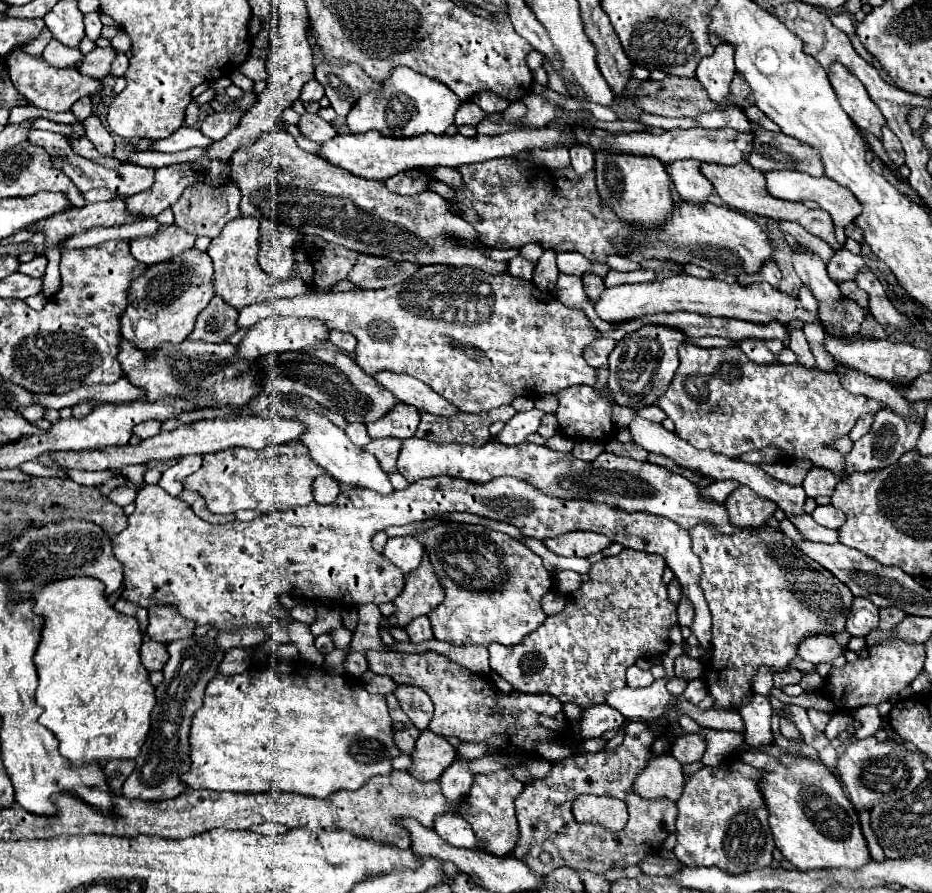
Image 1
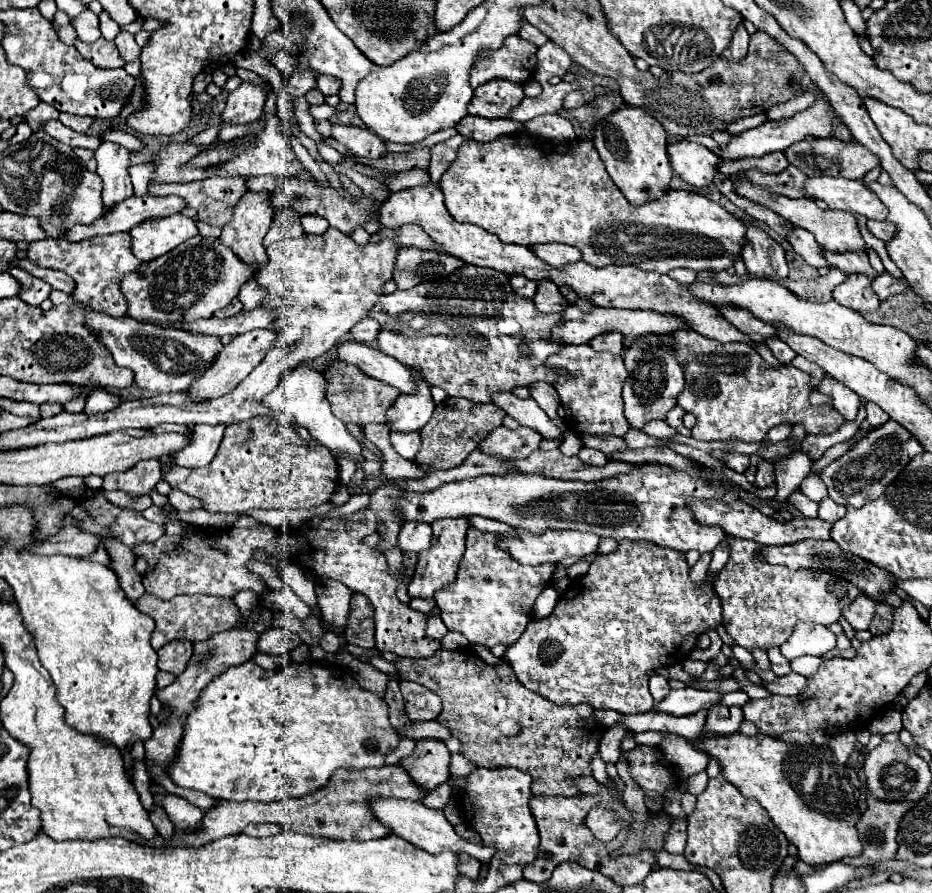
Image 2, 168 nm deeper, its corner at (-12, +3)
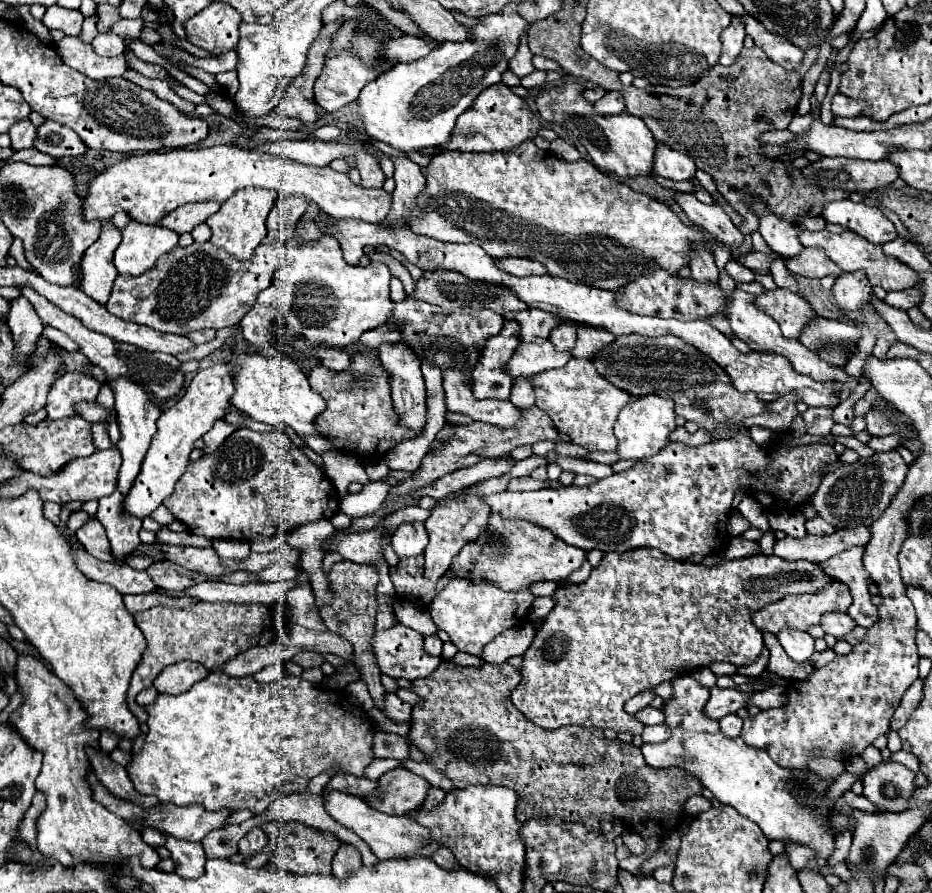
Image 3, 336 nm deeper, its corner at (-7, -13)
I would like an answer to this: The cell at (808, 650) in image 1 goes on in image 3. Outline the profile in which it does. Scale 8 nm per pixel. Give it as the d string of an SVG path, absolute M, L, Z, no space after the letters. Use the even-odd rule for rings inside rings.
M782 630L782 634L778 634L778 640L782 644L782 648L786 650L786 654L798 662L804 664L810 660L810 656L816 652L814 650L814 638L808 632L798 632L798 630Z

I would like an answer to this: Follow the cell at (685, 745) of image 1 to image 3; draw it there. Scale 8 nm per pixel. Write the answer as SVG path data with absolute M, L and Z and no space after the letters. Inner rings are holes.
M730 714L730 716L724 716L720 720L720 732L726 736L726 738L738 738L742 730L742 718L738 718L736 714Z

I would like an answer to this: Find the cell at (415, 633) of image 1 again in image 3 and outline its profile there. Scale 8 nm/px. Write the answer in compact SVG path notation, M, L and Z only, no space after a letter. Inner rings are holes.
M436 634L424 636L424 648L426 648L426 652L430 652L430 656L440 656L440 652L442 652L442 640Z

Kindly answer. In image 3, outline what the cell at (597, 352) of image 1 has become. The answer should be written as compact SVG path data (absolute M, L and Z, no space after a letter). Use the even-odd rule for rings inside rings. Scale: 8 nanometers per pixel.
M578 326L578 340L574 346L574 356L576 358L588 358L592 360L600 350L604 350L610 342L614 342L614 334L610 332L602 332L596 328L586 328L586 326Z

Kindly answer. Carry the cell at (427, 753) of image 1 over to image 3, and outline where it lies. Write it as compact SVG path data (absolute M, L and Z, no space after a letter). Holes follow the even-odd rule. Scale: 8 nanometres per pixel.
M398 766L396 770L386 772L380 780L380 800L370 798L368 804L384 814L390 816L406 816L414 810L418 810L430 790L430 784L426 778L410 772L404 766Z

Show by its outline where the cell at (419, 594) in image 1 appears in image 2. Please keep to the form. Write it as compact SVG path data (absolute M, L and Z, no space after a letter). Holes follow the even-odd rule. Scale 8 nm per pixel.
M455 518L455 520L435 520L433 526L433 540L431 548L427 552L419 552L419 562L415 576L409 584L409 596L411 598L433 598L435 590L445 588L447 584L455 582L455 572L459 568L461 556L465 552L465 534L471 528L467 518Z

